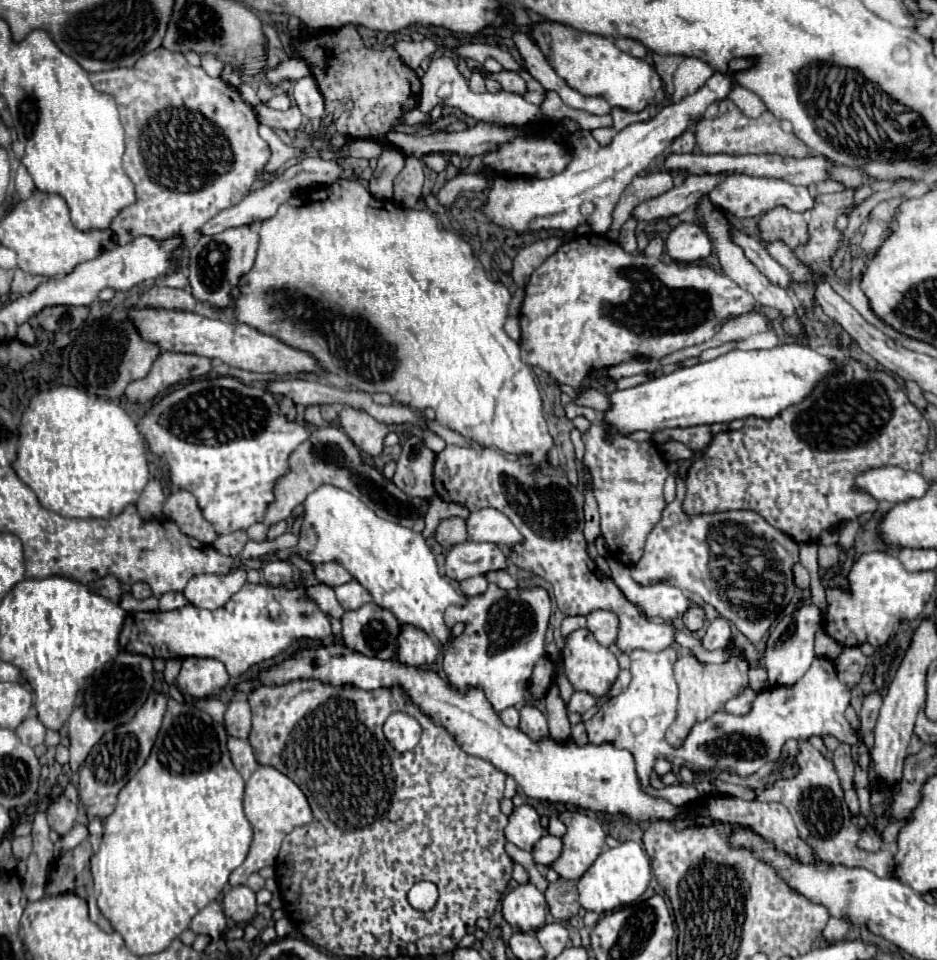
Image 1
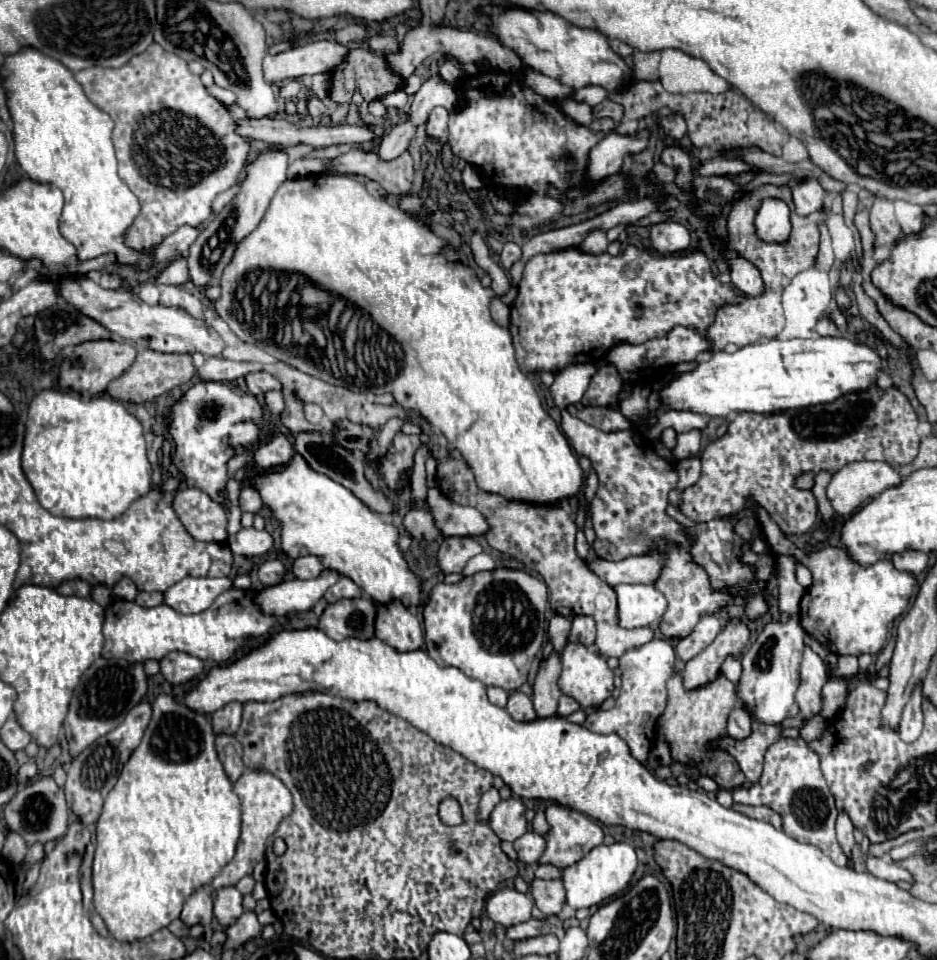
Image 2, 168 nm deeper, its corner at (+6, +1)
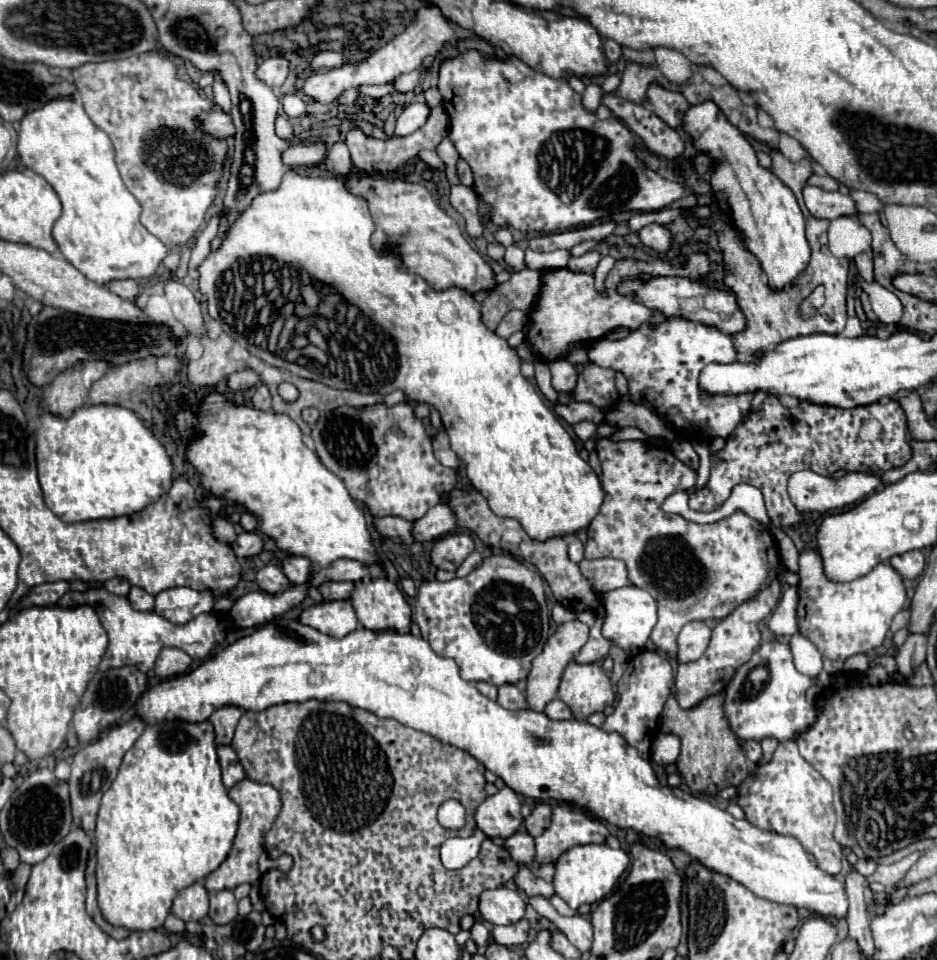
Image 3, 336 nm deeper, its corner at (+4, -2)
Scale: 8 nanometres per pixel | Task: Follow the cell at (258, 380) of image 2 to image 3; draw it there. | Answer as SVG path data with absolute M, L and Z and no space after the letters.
M244 369L240 373L232 373L228 377L228 387L234 389L234 391L246 391L246 389L252 389L260 383L260 377L258 373L254 373L252 369Z

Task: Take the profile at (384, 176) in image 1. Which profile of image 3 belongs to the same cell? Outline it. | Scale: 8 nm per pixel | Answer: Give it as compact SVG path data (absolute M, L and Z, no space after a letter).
M410 103L410 105L402 111L402 115L398 117L394 135L396 135L396 137L412 135L414 131L418 131L418 129L428 121L428 115L430 115L428 103Z

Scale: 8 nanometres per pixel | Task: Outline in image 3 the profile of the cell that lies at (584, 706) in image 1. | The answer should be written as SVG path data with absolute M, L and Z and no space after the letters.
M552 699L552 701L546 705L544 713L546 713L550 719L572 719L570 707L568 707L564 701L560 701L560 699Z

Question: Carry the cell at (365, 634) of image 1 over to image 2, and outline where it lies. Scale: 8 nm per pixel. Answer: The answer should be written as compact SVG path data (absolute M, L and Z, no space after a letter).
M342 598L326 606L318 618L318 628L332 640L354 638L374 638L374 618L376 610L370 598Z

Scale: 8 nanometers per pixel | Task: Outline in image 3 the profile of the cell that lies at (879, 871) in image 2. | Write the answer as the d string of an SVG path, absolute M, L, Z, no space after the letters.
M864 857L864 859L858 859L854 867L856 867L856 871L858 871L858 873L862 873L864 877L870 877L870 875L876 871L878 863L876 863L876 861L872 861L872 859L868 859L868 857Z

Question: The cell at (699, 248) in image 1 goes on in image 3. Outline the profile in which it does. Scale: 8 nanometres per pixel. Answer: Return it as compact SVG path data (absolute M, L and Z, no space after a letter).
M652 223L652 225L646 225L644 229L640 229L638 237L646 247L650 247L658 253L668 253L668 249L672 247L672 239L674 239L672 231L668 231L666 227L662 227L658 223Z

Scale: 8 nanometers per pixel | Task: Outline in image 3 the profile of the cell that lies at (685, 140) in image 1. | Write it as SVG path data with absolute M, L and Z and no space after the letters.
M652 85L648 89L648 101L650 101L650 109L672 129L678 129L682 125L684 109L690 107L680 93L666 91L658 85Z

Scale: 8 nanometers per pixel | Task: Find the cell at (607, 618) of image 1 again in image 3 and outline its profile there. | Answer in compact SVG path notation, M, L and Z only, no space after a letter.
M568 621L558 625L556 633L546 641L544 651L534 659L532 663L532 671L528 675L528 685L526 685L526 699L528 699L528 707L534 711L544 711L544 707L556 697L558 693L558 683L562 677L564 667L570 663L570 659L574 657L574 653L578 653L586 641L588 641L588 631L590 627L586 623L580 621Z

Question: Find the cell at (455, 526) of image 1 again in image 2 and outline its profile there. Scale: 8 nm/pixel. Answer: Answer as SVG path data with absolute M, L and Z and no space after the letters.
M412 508L406 516L404 516L404 528L406 532L416 538L416 540L426 540L432 542L438 536L442 538L442 532L434 526L434 520L430 518L430 512L426 508Z

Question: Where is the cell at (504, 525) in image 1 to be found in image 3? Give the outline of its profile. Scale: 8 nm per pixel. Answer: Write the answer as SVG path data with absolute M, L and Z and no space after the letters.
M438 503L432 507L422 519L414 523L414 539L416 541L434 541L452 533L456 527L456 515L446 503Z

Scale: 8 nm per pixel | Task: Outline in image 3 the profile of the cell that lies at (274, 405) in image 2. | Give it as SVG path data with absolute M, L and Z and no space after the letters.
M260 383L256 387L256 393L252 397L252 403L254 403L256 409L262 409L262 411L268 411L272 407L272 395L270 395L270 391L268 391L268 387L264 383Z

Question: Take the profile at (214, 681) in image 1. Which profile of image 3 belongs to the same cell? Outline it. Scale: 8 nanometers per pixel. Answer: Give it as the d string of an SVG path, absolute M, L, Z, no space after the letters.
M164 647L156 659L156 675L162 679L170 679L176 675L188 673L192 667L192 657L188 657L182 649L176 647Z

